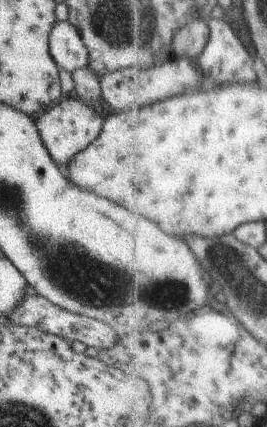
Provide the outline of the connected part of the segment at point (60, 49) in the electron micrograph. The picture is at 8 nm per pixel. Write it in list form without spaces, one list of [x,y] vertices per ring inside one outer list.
[[[56,22],[48,36],[48,51],[58,70],[71,74],[88,63],[81,37],[67,22]]]

